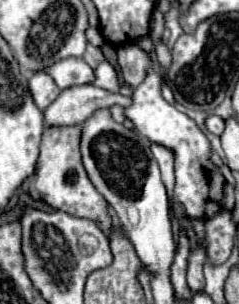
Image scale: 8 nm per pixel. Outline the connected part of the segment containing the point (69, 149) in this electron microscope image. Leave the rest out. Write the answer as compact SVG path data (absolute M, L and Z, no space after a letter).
M61 126L61 128L47 128L43 132L41 154L37 160L37 170L23 182L23 190L33 200L43 200L51 208L67 212L77 218L87 218L99 222L101 230L111 228L111 218L107 214L105 198L95 190L89 182L85 168L81 166L81 152L79 152L79 126Z

